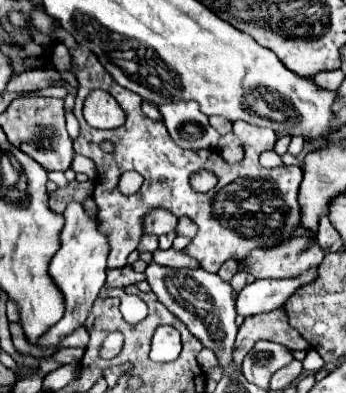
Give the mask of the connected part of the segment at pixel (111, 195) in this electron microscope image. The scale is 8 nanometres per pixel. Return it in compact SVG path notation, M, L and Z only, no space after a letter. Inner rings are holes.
M84 47L72 49L72 63L74 63L74 75L80 83L78 87L78 97L76 97L76 107L74 107L74 115L80 121L80 137L74 141L74 151L90 157L96 163L98 169L98 181L94 187L94 201L98 205L98 221L100 221L100 233L106 235L108 245L110 245L110 255L108 255L108 267L124 267L126 259L131 252L136 250L140 237L143 235L143 217L150 212L152 207L164 207L170 213L176 213L176 217L190 217L196 225L198 225L198 235L188 243L188 247L184 249L186 255L194 257L206 271L216 273L222 263L226 263L228 259L236 259L240 263L240 259L244 259L244 255L248 255L248 251L256 249L256 247L274 247L276 243L284 243L284 239L290 239L294 235L294 231L300 225L300 203L298 203L298 187L302 181L302 169L296 165L282 165L276 169L264 169L258 163L258 157L262 151L268 151L274 147L276 141L276 133L272 129L260 129L254 127L250 123L244 121L236 121L234 123L234 135L242 141L244 145L244 159L238 165L226 165L220 155L216 151L190 151L190 149L180 149L168 135L164 121L152 121L146 115L142 115L140 111L140 95L120 87L112 75L108 75L108 71L100 65L100 61L96 59L96 55ZM94 89L104 89L108 91L118 105L126 111L126 123L110 129L110 131L100 131L100 129L92 129L84 117L82 117L82 107L84 107L84 93L90 93ZM110 141L114 151L106 153L102 151L100 143ZM124 171L138 171L144 177L142 187L126 197L118 191L118 179ZM196 171L210 171L218 177L218 183L214 189L210 189L208 193L196 193L190 185L190 177Z

